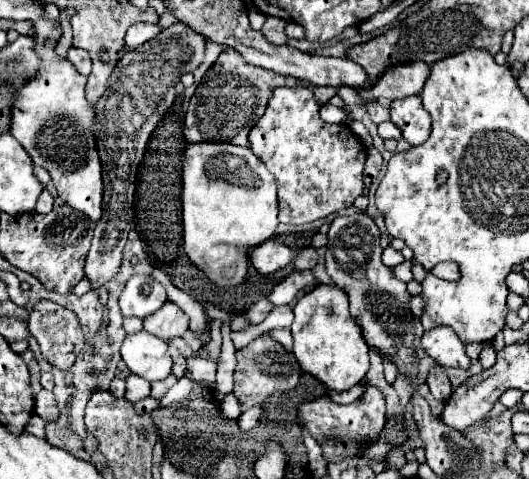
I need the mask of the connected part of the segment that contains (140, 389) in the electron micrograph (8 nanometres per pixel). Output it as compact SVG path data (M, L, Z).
M130 375L126 379L126 399L130 403L146 399L148 395L150 395L150 383L146 383L146 379L138 379L138 375Z

